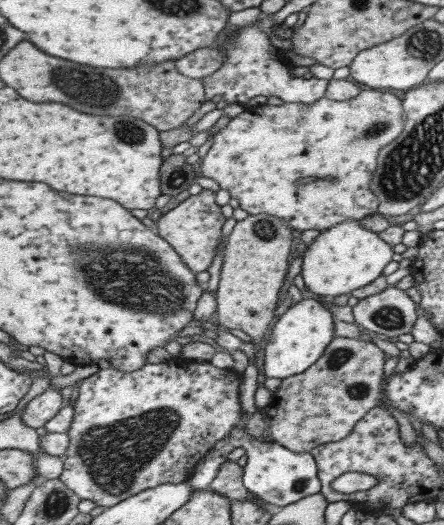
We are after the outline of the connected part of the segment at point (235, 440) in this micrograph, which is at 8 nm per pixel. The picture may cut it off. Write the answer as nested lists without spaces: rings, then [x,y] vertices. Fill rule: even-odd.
[[[243,427],[233,428],[227,438],[219,440],[213,445],[213,448],[208,450],[208,453],[196,464],[187,478],[190,488],[195,491],[205,490],[218,472],[220,464],[227,460],[227,454],[237,447],[244,448],[246,453],[243,485],[257,499],[282,507],[297,502],[304,496],[320,492],[316,462],[309,452],[291,452],[288,448],[283,448],[272,440],[258,441],[251,438]]]

